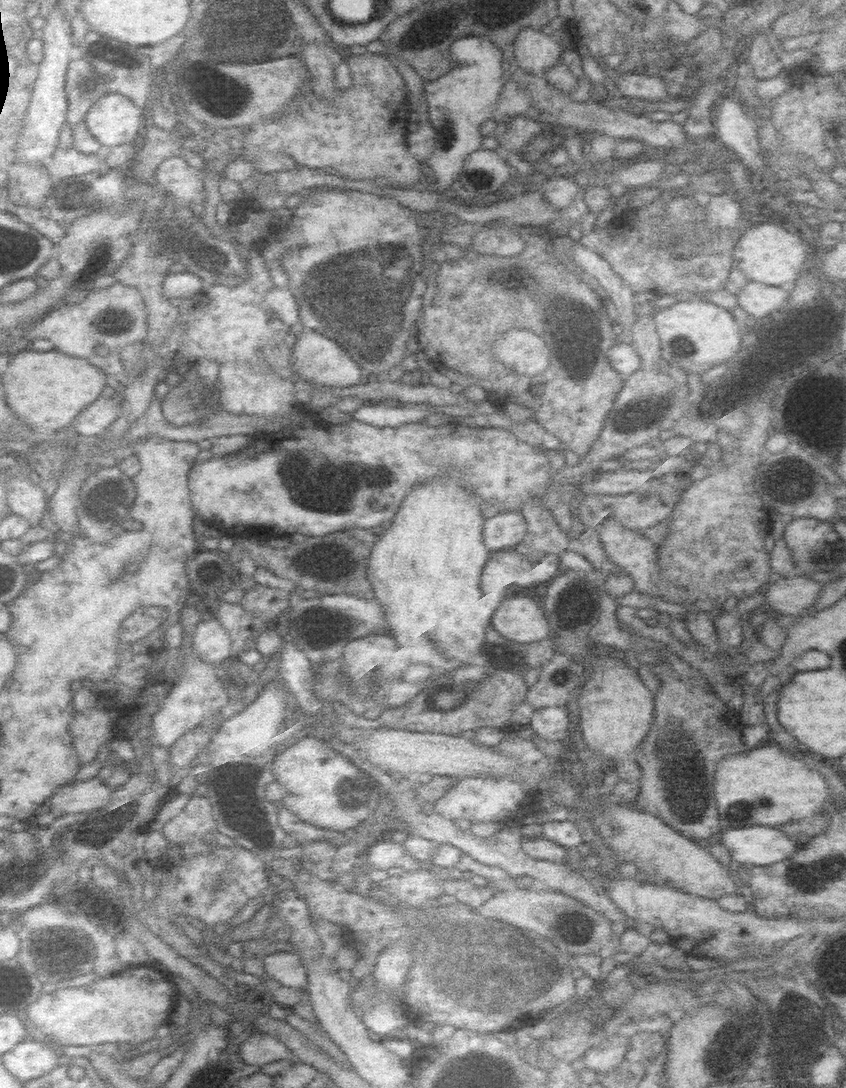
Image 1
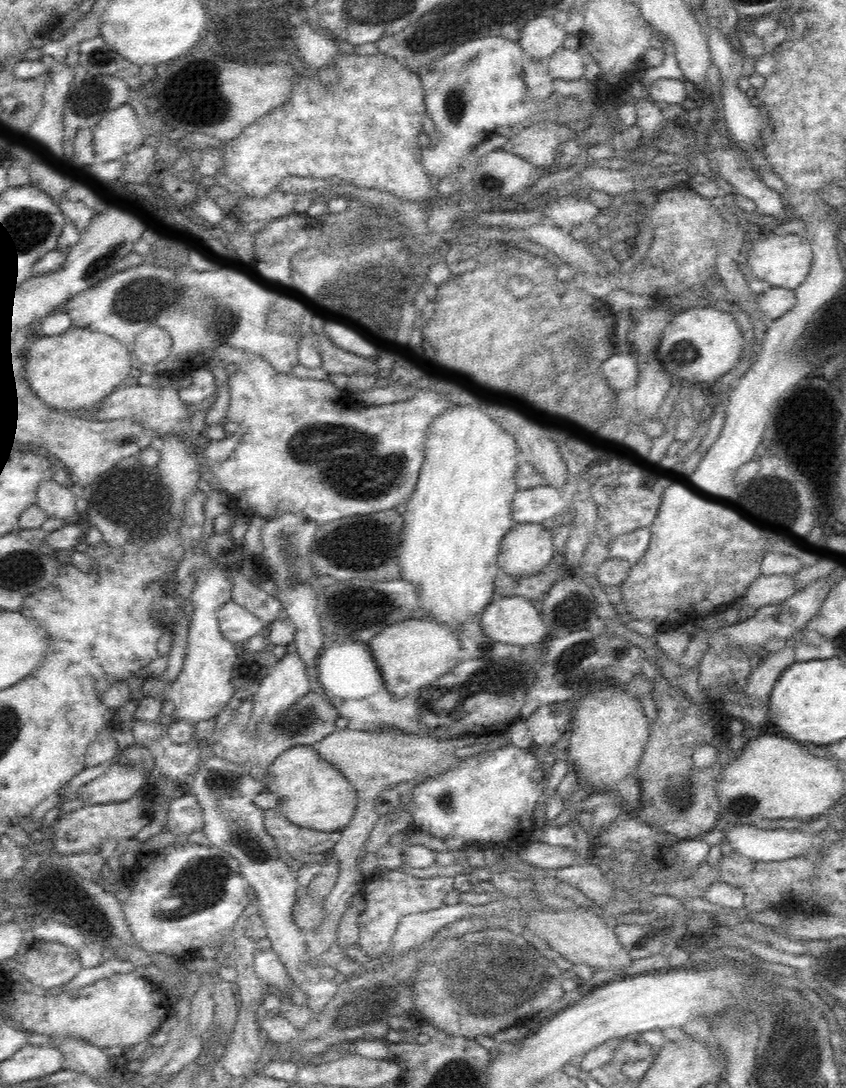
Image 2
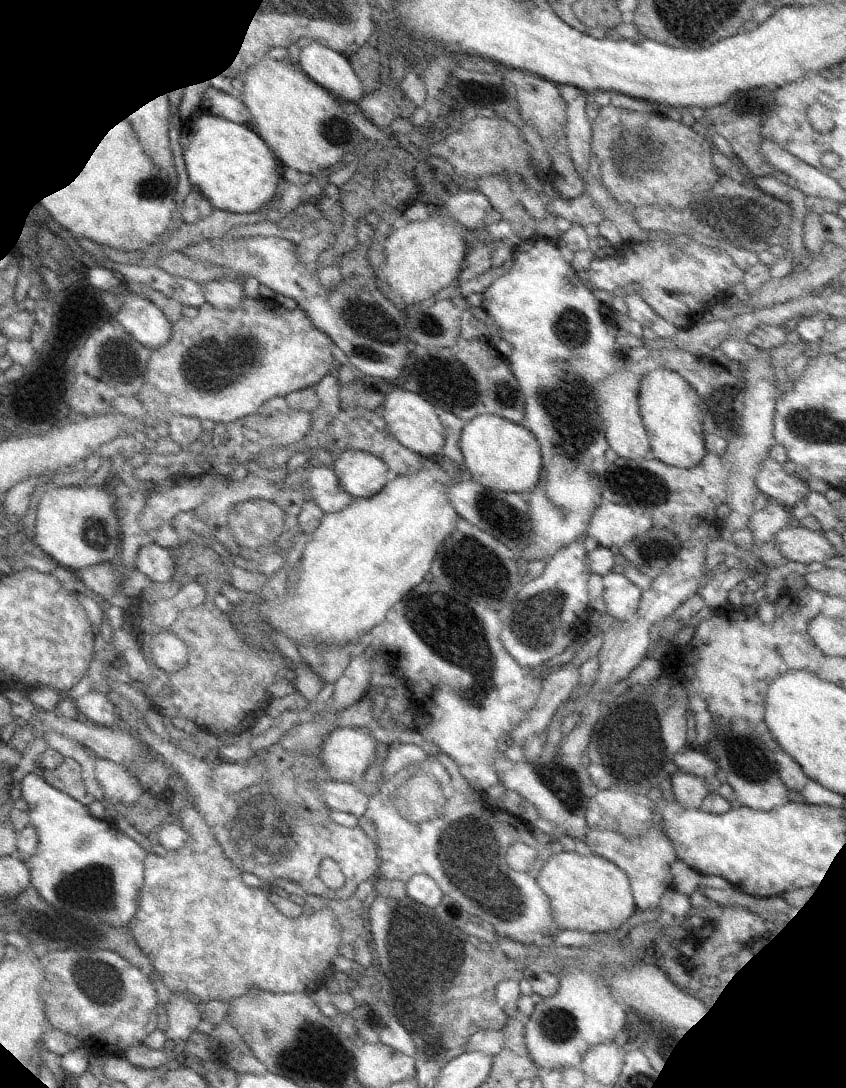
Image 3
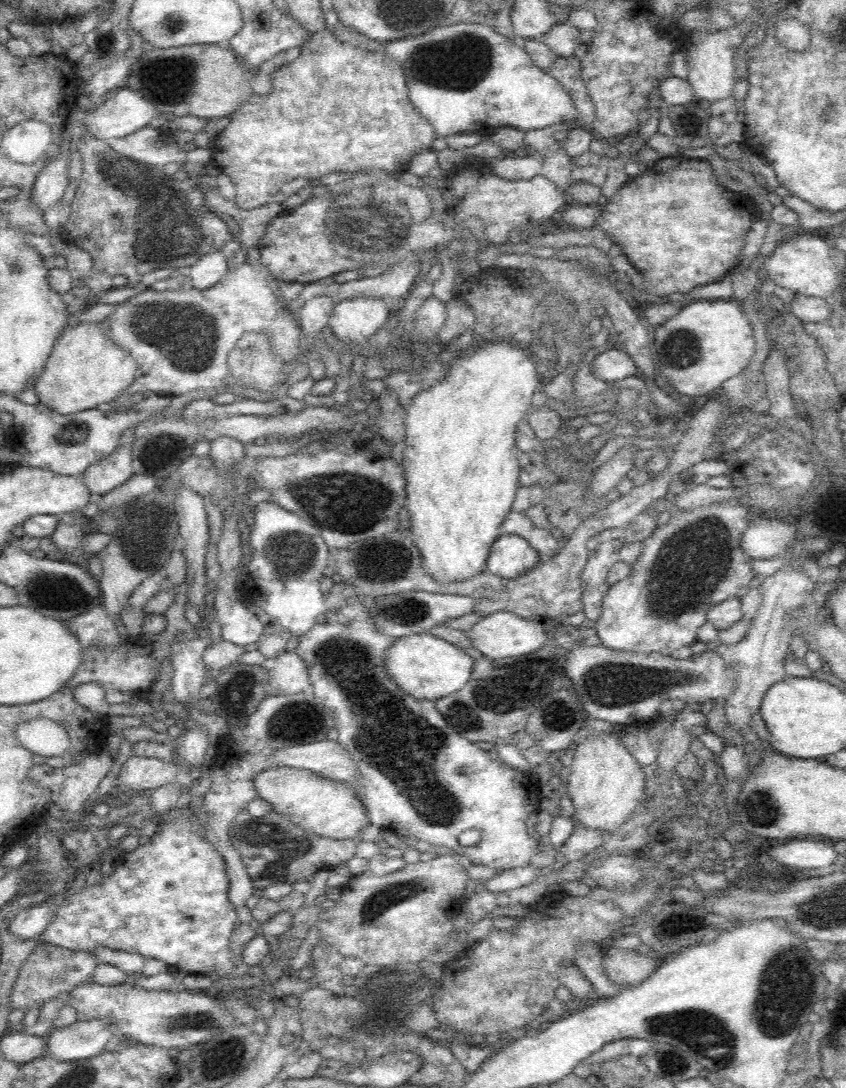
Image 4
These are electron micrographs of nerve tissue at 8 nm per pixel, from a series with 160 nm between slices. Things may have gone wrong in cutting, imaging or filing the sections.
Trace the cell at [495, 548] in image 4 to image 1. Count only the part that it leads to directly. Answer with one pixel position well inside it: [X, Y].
[508, 575]

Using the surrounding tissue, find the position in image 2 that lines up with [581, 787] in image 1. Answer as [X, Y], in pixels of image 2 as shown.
[572, 789]

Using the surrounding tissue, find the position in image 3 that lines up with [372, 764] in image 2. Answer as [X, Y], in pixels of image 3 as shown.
[607, 403]

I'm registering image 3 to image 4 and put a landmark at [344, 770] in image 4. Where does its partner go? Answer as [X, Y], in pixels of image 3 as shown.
[627, 418]

